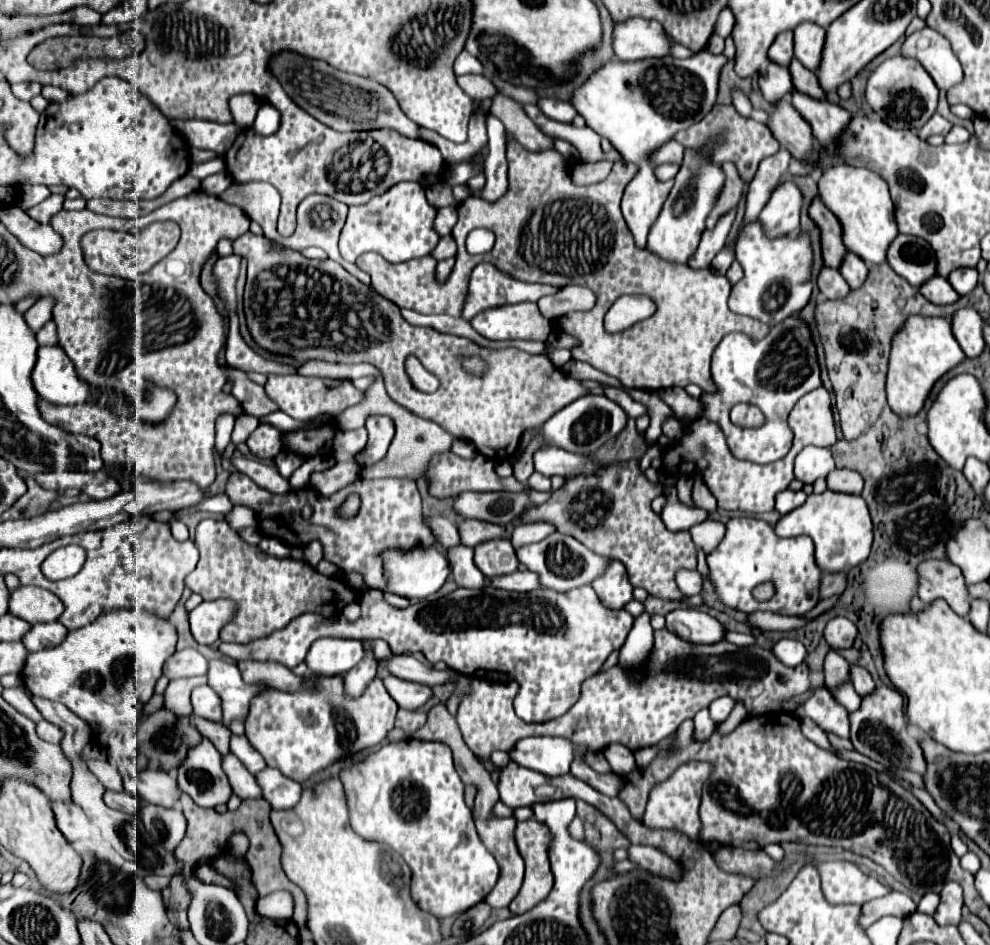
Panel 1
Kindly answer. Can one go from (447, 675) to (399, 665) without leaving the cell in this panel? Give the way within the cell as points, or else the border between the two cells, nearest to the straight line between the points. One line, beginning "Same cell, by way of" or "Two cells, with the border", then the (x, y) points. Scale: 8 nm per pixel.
Same cell, by way of (423, 675)

